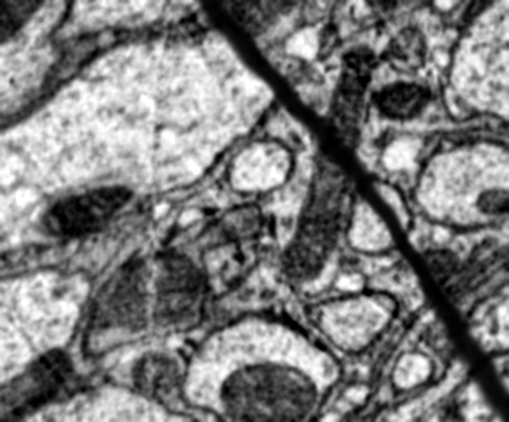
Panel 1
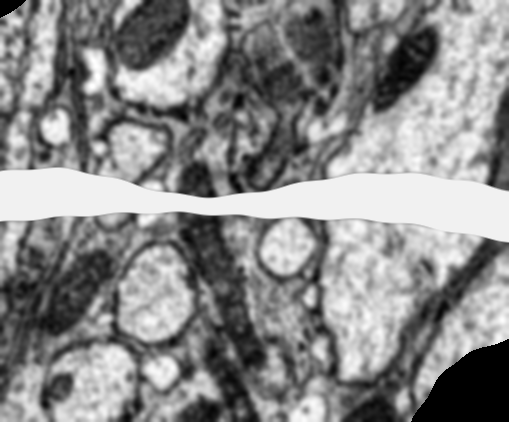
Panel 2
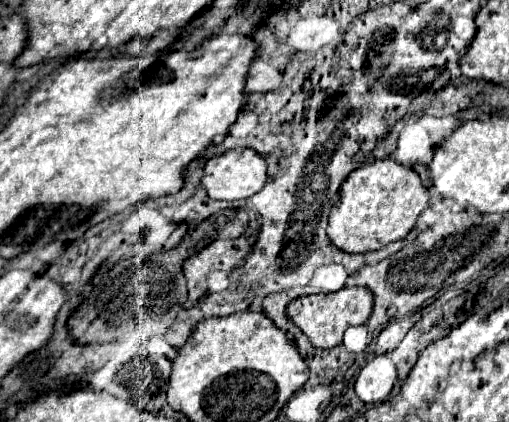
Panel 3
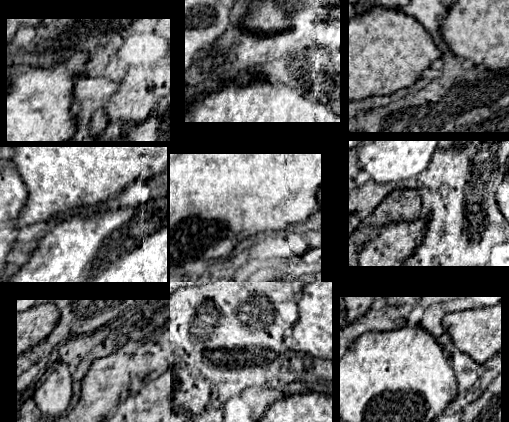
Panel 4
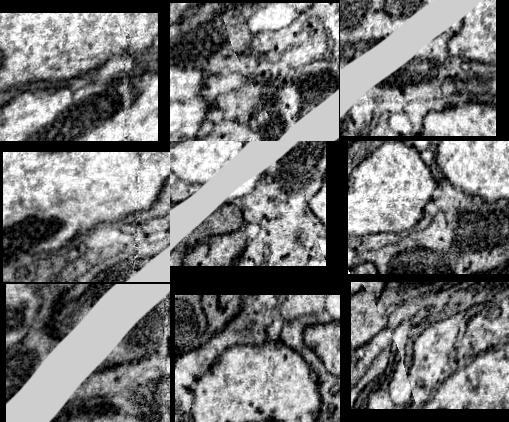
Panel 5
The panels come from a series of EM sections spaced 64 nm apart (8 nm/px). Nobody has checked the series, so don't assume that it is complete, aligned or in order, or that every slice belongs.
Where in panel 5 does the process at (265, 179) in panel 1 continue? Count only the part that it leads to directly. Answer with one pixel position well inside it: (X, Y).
(208, 157)

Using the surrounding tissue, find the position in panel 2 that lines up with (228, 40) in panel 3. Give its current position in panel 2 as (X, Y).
(377, 360)

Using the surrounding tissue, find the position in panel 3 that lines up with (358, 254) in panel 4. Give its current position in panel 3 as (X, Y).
(179, 260)

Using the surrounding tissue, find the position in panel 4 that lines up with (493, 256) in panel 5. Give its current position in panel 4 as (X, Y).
(481, 109)

